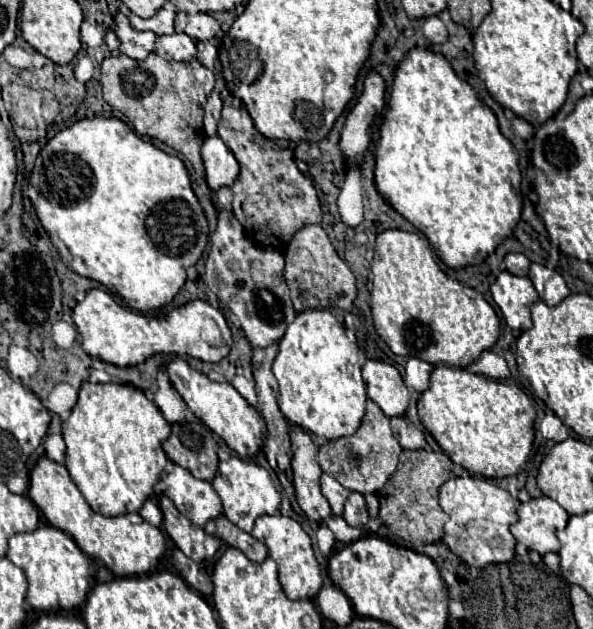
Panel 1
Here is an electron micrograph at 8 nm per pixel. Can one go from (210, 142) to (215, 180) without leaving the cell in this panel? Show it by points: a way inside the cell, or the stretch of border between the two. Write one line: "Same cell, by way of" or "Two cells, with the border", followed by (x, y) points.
Same cell, by way of (223, 162)

